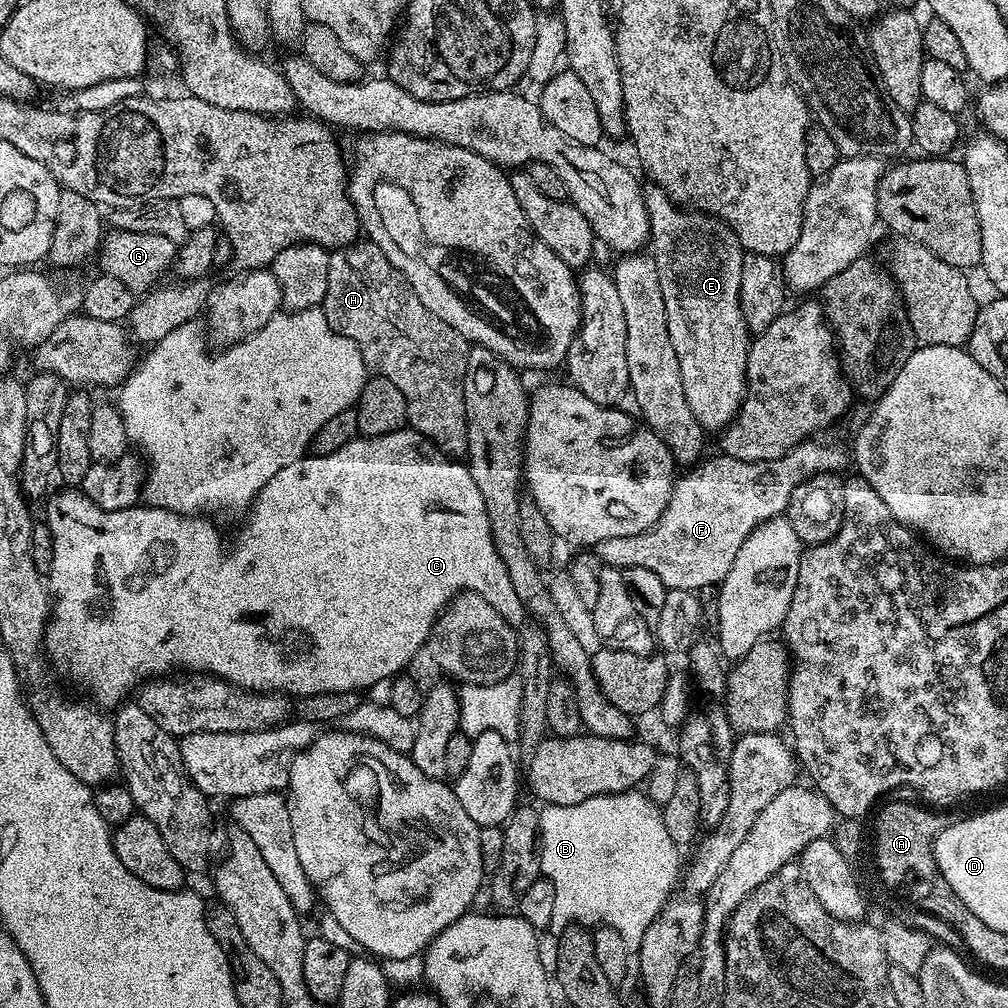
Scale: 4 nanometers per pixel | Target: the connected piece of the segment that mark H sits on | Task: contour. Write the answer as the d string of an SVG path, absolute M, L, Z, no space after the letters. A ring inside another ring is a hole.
M360 238L355 244L329 251L326 298L322 307L332 329L350 338L358 346L362 358L368 356L368 360L376 364L375 375L385 376L402 390L402 398L406 398L407 427L416 432L420 428L448 428L448 424L456 424L456 416L460 416L460 424L466 424L463 379L469 341L418 302L414 290L404 281L404 275L371 240Z

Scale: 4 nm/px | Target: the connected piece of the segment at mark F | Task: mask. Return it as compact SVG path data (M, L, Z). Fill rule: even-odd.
M809 438L780 460L746 462L723 454L705 459L672 485L670 502L654 527L626 538L606 538L606 542L594 545L601 565L621 570L646 566L662 578L667 588L696 592L711 584L721 585L744 540L760 524L787 513L792 492L802 481L817 472L839 473L847 460L849 463L849 453L847 456L838 445L818 441Z

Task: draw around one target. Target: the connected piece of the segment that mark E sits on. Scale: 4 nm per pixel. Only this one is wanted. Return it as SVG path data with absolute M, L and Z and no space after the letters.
M655 186L645 187L643 194L646 214L650 218L650 255L658 270L662 302L666 302L666 326L670 330L674 354L678 354L682 390L686 390L686 403L701 428L716 434L735 420L748 390L750 333L740 309L742 262L746 253L734 230L717 216L681 206Z

